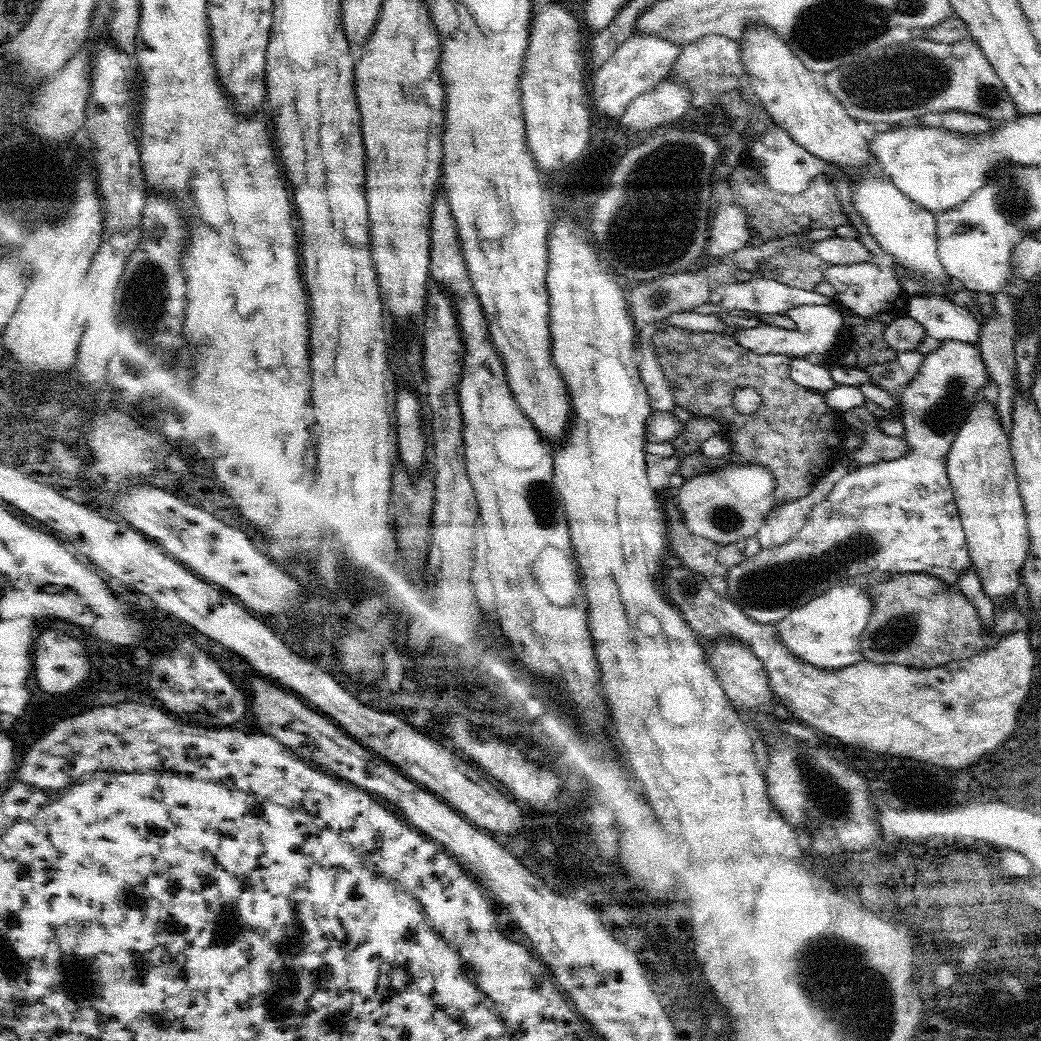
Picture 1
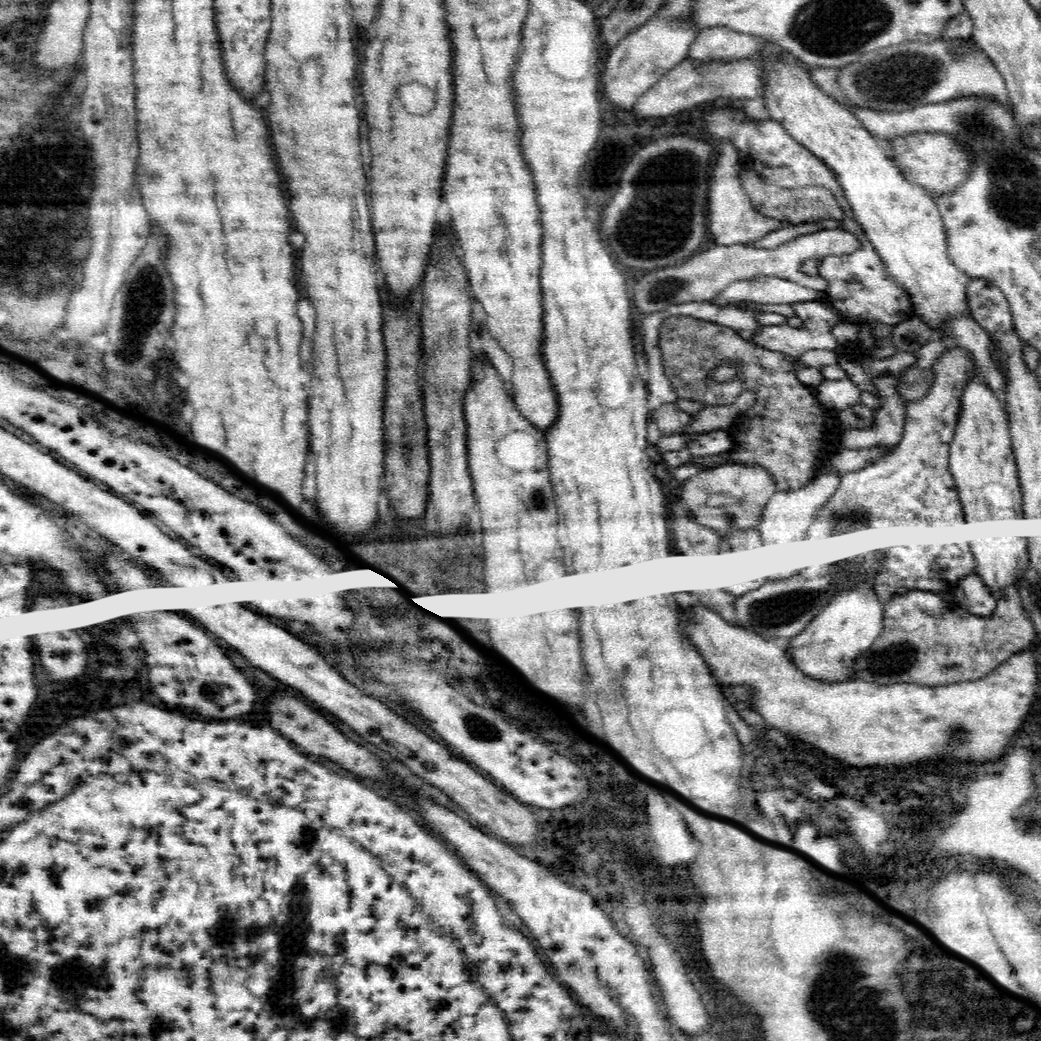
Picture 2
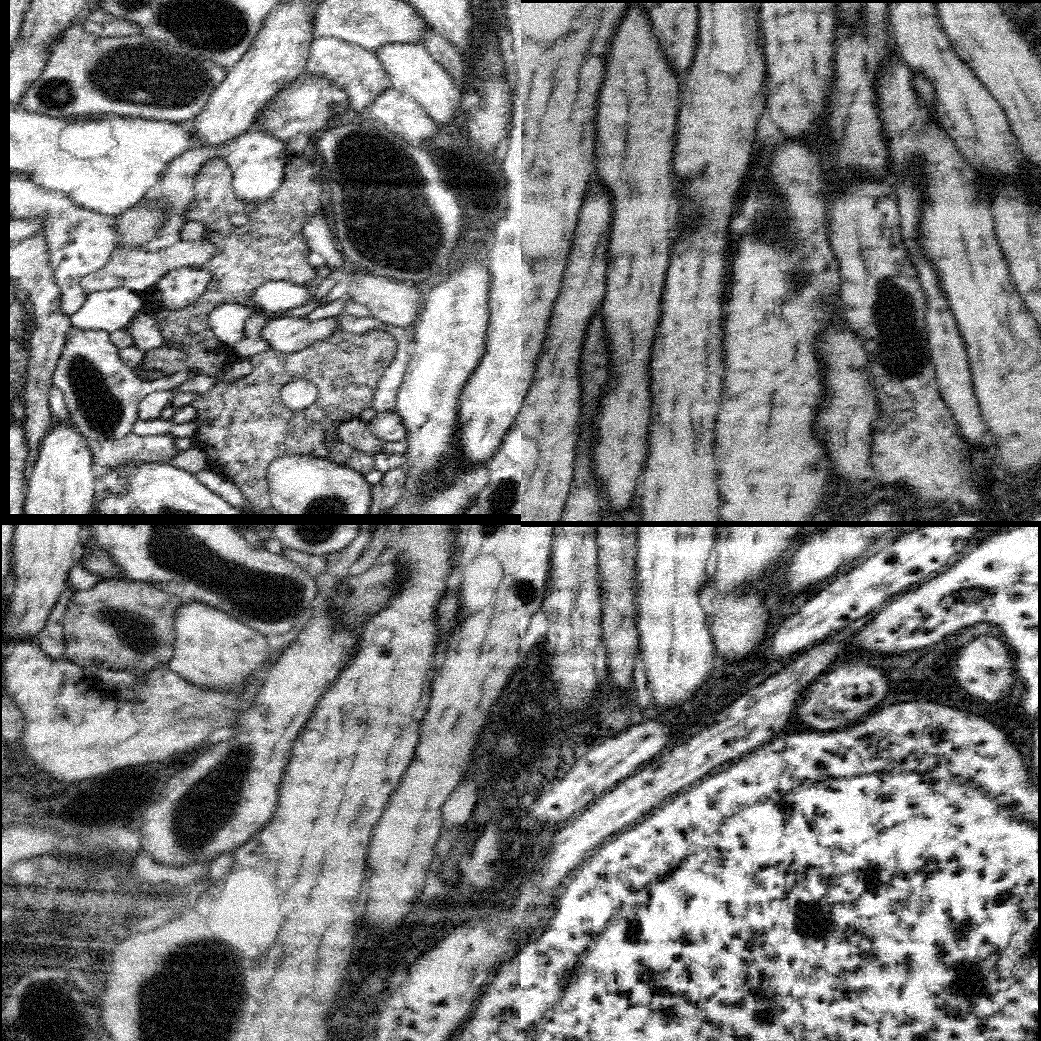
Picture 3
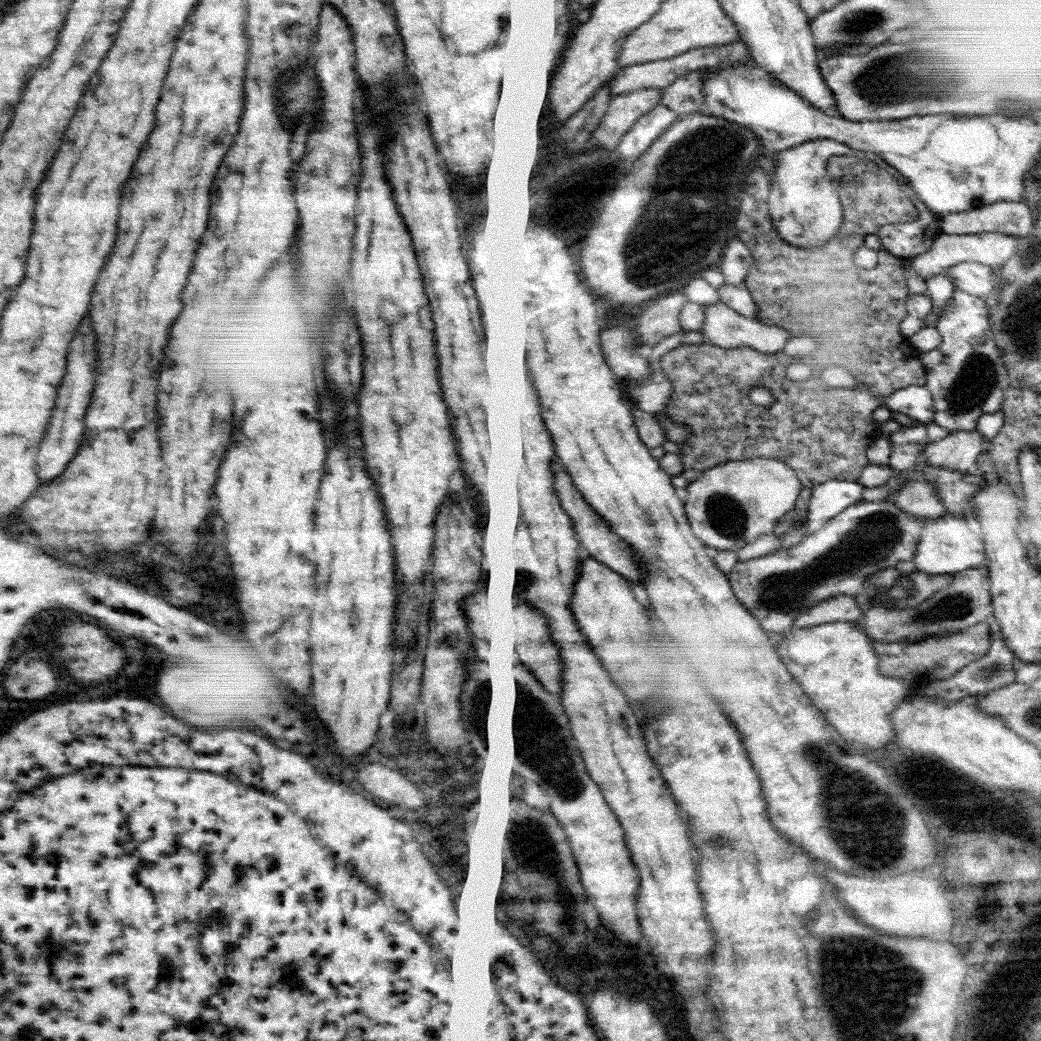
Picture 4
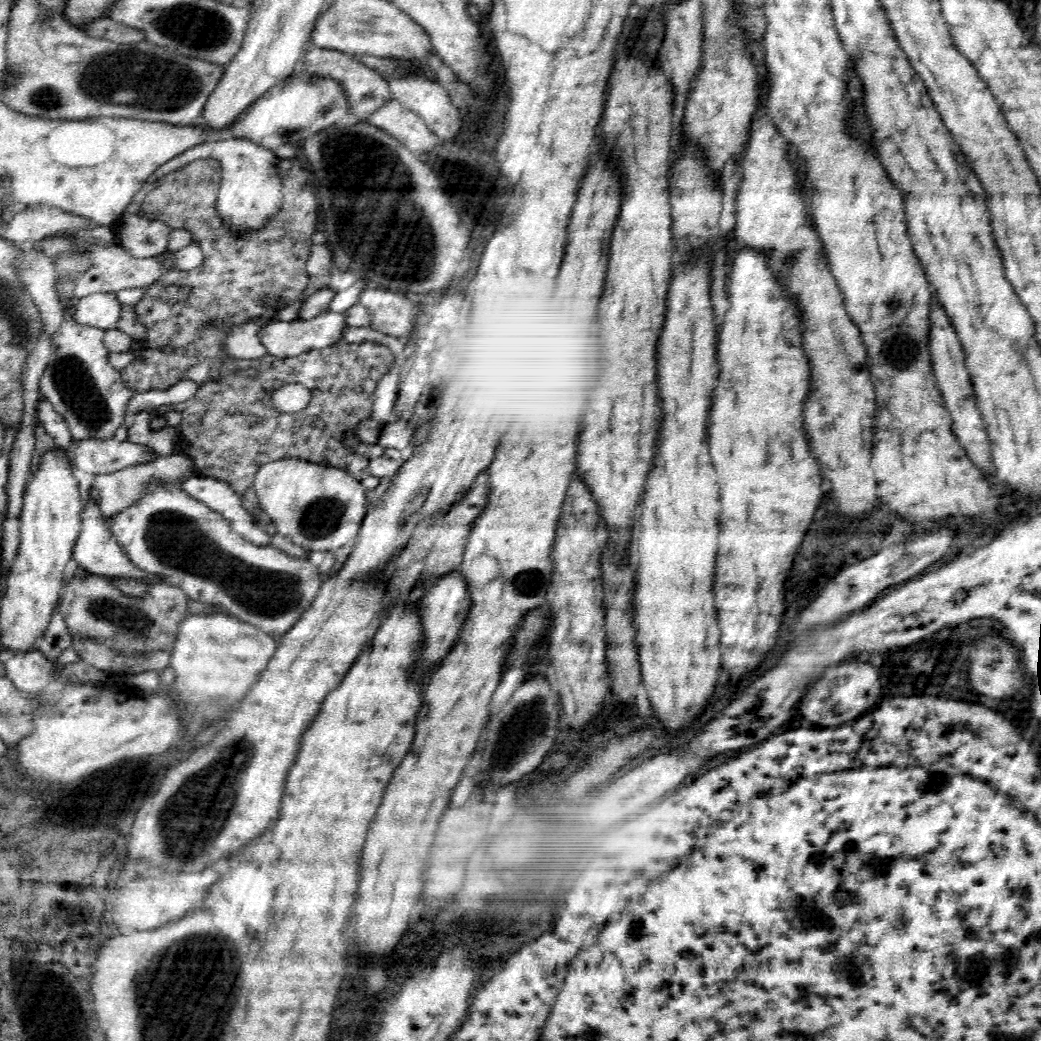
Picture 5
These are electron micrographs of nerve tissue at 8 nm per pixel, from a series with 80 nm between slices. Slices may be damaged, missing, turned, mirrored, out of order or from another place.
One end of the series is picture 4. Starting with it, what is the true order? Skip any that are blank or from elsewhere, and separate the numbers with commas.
4, 5, 3, 1, 2

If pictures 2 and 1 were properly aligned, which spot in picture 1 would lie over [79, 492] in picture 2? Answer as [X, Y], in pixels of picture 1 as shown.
[78, 520]

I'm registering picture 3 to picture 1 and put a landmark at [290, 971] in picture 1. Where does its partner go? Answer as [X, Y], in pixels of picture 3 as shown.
[751, 972]

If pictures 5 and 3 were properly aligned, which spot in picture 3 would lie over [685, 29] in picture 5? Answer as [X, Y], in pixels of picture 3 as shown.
[685, 32]

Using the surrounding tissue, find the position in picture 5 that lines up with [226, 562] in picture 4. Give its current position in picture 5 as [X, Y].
[807, 562]

